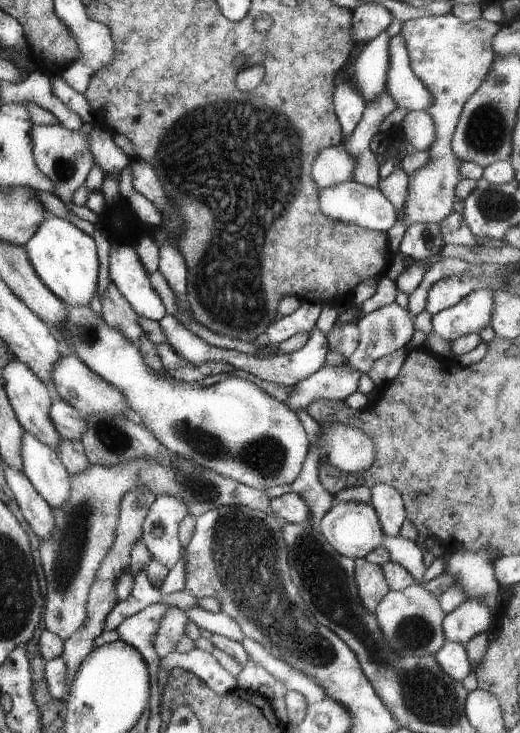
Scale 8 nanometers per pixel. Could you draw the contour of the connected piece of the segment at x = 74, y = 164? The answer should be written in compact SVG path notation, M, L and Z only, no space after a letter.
M82 123L79 130L69 130L59 124L33 125L31 128L33 160L37 168L43 172L43 176L51 182L55 195L64 203L72 202L73 191L81 186L93 164L91 152L89 152L89 142L87 142L87 132L93 127L93 124Z

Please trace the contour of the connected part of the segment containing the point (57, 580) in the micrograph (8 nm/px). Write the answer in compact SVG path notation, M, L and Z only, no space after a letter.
M131 458L115 462L113 466L92 465L70 476L69 498L61 508L53 508L53 530L47 540L40 540L39 556L46 580L43 593L44 606L41 621L45 628L67 640L87 618L87 592L95 580L101 561L115 538L121 494L143 484L153 496L175 496L185 502L187 512L194 517L223 505L233 505L259 510L273 516L269 496L265 492L235 482L205 467L199 468L188 458L171 458L169 464L157 464L151 458Z

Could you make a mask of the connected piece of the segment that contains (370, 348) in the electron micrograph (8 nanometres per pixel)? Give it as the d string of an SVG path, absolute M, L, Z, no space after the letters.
M389 302L364 314L356 322L357 330L359 330L359 344L357 348L347 357L343 364L347 364L349 368L355 368L359 370L359 374L367 374L369 366L373 360L381 358L386 354L391 354L399 348L403 348L407 342L411 339L413 334L413 322L410 314L406 309L401 308L395 302Z

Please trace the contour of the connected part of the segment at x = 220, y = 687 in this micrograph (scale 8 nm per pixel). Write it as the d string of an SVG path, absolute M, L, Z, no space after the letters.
M195 647L186 653L173 651L159 659L158 670L168 672L173 668L188 670L215 694L225 694L237 687L235 677L223 666L219 666L219 662L210 652Z

